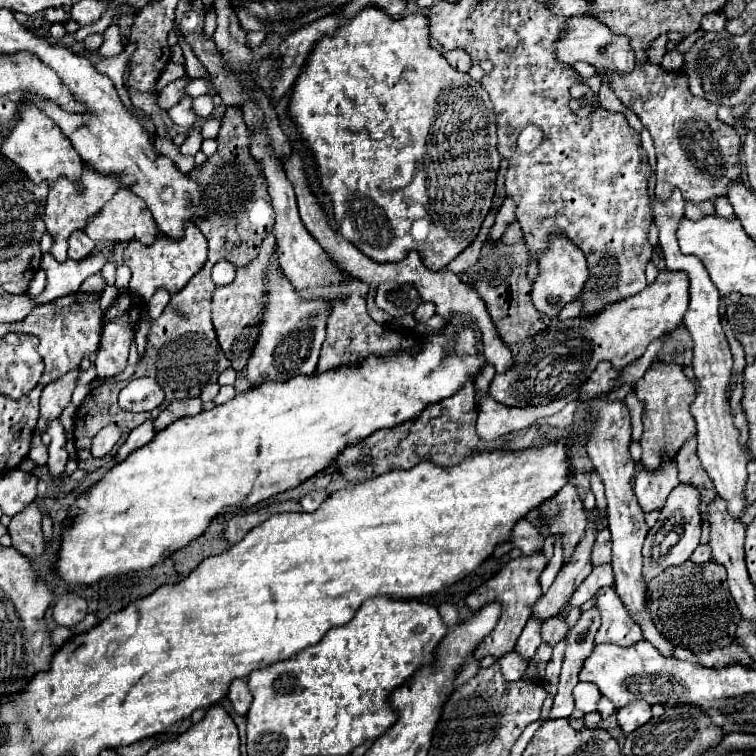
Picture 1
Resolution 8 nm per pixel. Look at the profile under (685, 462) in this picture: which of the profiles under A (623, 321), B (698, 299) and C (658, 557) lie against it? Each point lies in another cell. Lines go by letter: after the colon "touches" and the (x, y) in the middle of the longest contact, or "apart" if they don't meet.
A: apart
B: touches (700, 461)
C: touches (690, 484)

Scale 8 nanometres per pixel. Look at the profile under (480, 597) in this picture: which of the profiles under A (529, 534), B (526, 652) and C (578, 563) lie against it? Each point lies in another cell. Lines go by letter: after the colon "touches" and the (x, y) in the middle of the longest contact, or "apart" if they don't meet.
A: touches (530, 553)
B: touches (521, 632)
C: touches (534, 604)

